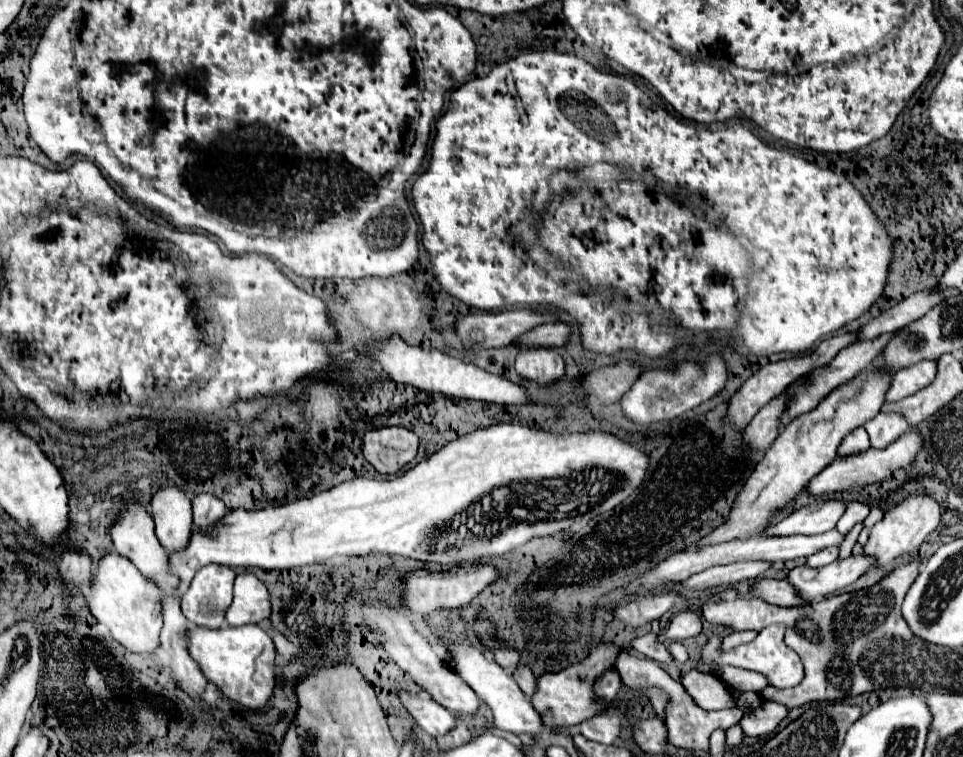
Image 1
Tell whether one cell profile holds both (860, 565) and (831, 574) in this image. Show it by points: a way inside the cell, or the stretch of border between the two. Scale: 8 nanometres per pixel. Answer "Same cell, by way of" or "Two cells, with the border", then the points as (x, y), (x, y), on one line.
Same cell, by way of (857, 569), (842, 579)

